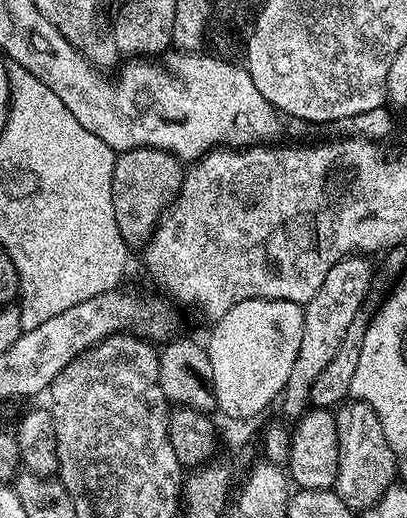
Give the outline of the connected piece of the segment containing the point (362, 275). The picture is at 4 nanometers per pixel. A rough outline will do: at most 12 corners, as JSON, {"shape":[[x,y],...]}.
{"shape":[[366,256],[336,263],[303,306],[284,418],[311,405],[375,277]]}

